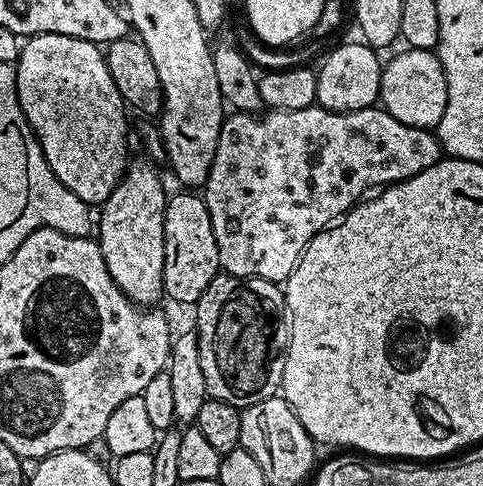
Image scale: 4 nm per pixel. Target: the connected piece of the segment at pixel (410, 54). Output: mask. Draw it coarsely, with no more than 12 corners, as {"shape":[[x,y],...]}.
{"shape":[[433,50],[383,64],[379,102],[400,123],[437,128],[447,77]]}

